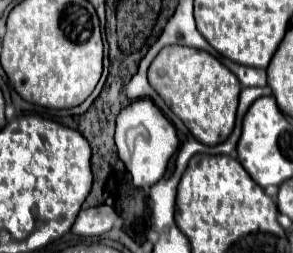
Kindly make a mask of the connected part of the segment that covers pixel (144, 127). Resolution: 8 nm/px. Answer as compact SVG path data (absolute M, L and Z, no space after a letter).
M136 99L124 107L116 117L116 147L118 157L134 179L134 187L152 187L158 183L168 167L170 157L178 149L178 133L172 121L154 105L152 99Z

